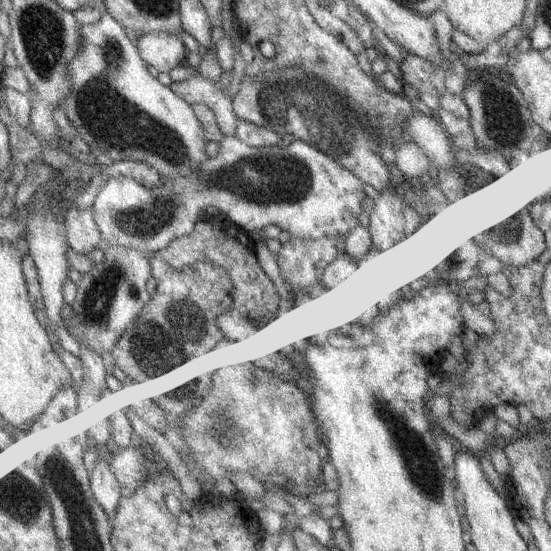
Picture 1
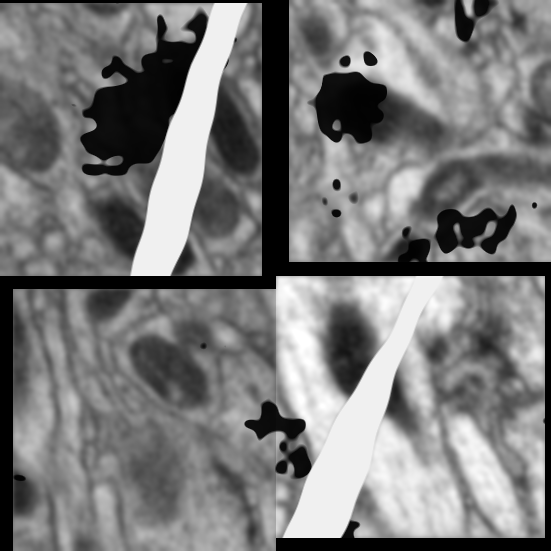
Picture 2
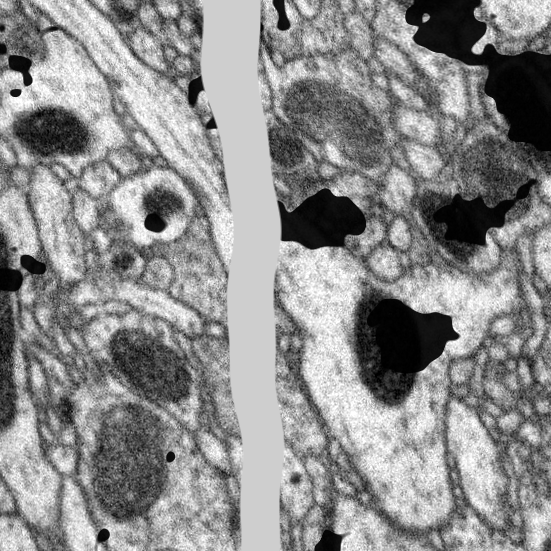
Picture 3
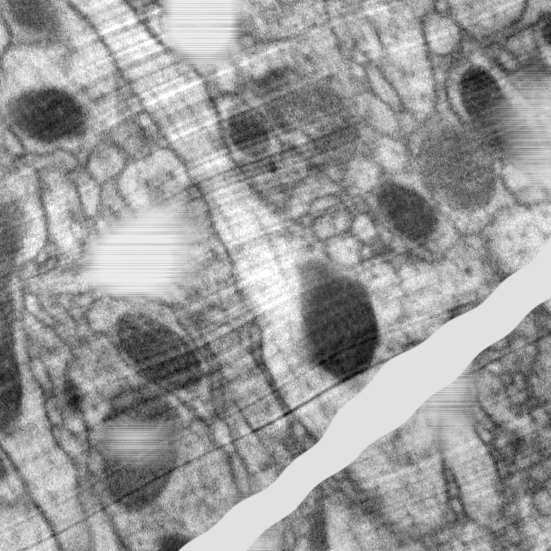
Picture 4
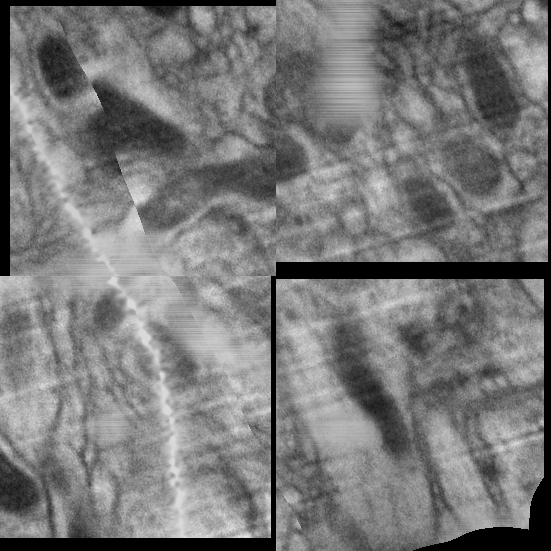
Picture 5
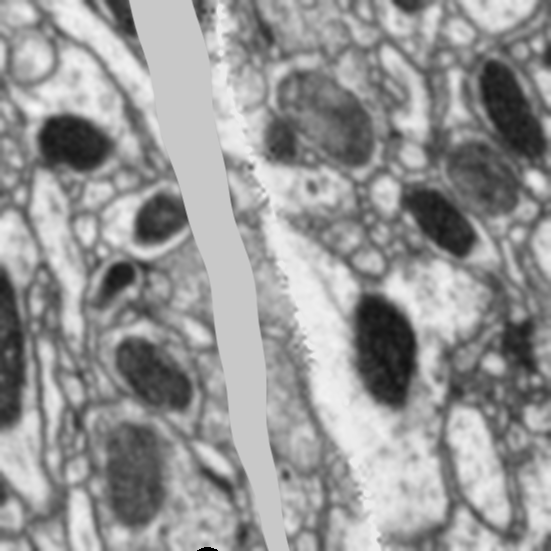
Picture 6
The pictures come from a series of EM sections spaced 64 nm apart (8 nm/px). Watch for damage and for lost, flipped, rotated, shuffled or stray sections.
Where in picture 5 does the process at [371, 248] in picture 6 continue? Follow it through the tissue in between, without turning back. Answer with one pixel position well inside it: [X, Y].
[338, 250]

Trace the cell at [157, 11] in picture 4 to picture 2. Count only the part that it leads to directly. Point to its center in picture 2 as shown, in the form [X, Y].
[448, 31]

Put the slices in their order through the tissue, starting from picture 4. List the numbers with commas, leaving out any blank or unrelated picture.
4, 3, 6, 2, 5, 1

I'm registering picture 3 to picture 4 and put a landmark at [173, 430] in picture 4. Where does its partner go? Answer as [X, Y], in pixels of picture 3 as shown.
[164, 443]

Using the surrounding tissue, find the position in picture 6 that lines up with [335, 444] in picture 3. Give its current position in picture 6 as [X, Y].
[330, 448]

